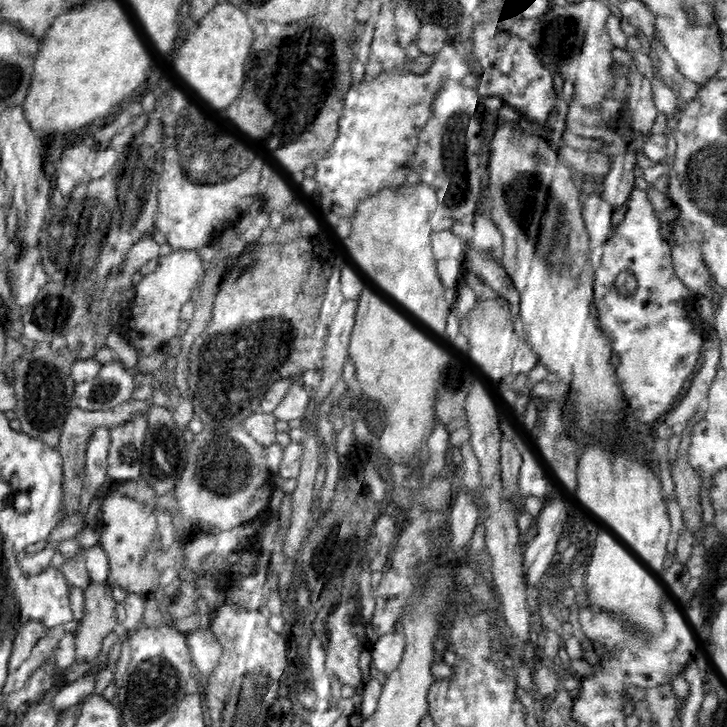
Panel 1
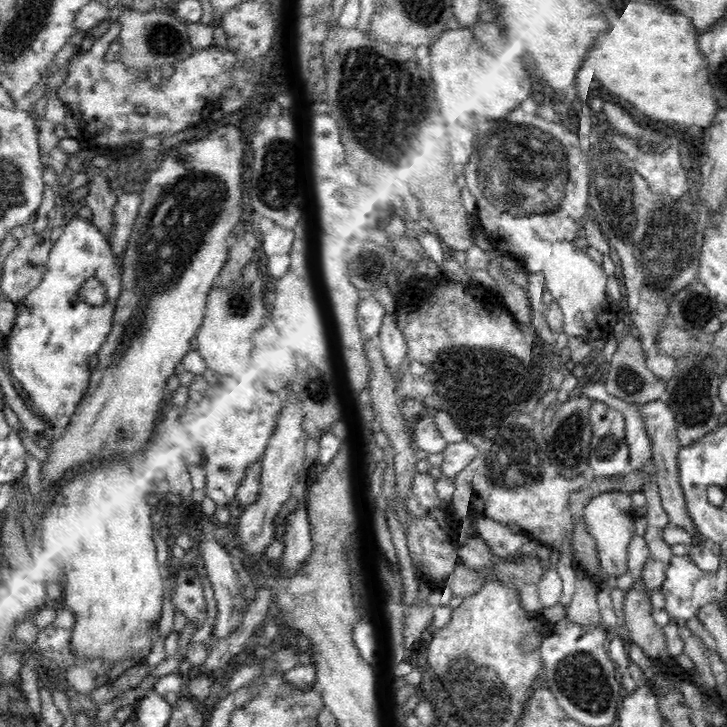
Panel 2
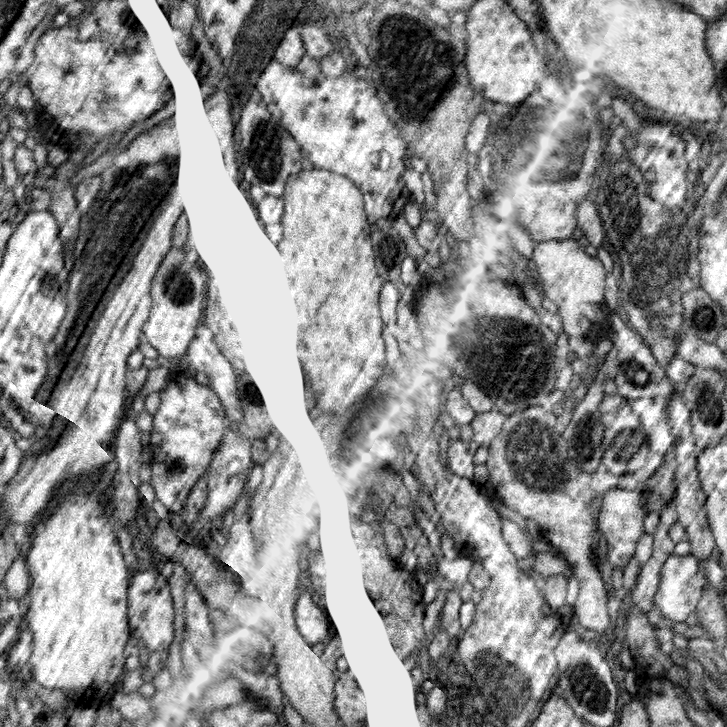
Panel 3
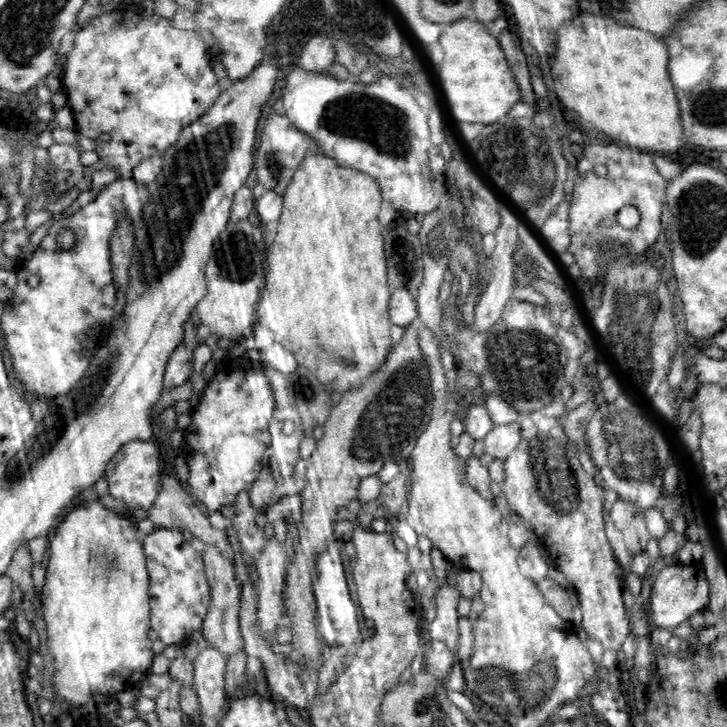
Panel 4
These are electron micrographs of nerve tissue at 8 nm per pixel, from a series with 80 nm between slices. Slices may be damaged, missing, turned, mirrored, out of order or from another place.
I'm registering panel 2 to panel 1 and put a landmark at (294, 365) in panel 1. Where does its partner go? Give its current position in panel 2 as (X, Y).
(426, 395)

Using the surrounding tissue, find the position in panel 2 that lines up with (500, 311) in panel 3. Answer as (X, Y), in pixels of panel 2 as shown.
(492, 340)

